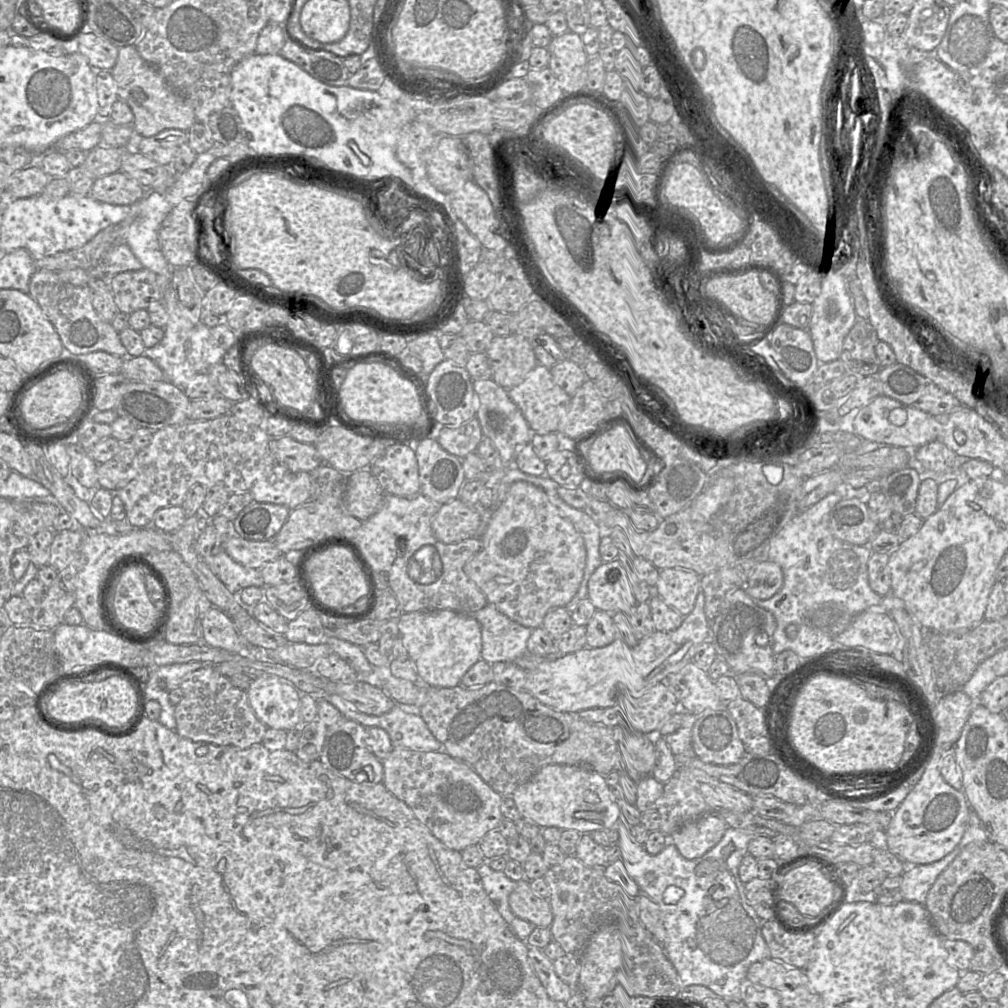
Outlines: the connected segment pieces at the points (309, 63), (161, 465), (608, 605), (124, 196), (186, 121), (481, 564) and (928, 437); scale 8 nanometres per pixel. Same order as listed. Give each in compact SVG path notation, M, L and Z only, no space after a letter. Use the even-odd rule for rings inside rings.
M287 38L279 55L327 85L347 86L350 74L344 65L344 58L331 52L311 49Z
M231 414L206 421L186 421L181 425L160 429L154 432L150 445L138 452L128 466L121 488L113 493L123 502L127 522L133 528L151 527L159 509L181 506L195 485L207 487L207 490L215 485L224 485L230 494L250 491L253 484L276 463L271 452L271 439L262 427L250 426Z
M618 560L602 562L588 580L588 598L597 610L629 613L638 603L625 567Z
M122 171L95 180L90 196L111 205L132 205L145 197L146 189Z
M135 46L119 48L118 58L110 72L117 84L118 99L132 110L134 115L132 127L141 137L151 137L168 129L187 131L196 123L191 105L166 84L159 72L139 55Z
M526 481L513 483L506 493L504 500L495 510L495 513L480 540L480 551L466 562L463 570L468 578L484 593L488 603L495 606L497 610L511 620L531 629L540 628L542 627L544 617L549 610L557 607L565 607L576 595L583 580L586 566L587 553L584 540L575 529L572 522L563 516L559 509L550 502L548 494L543 489Z
M879 395L859 409L854 420L854 433L879 444L906 449L917 449L938 439L942 430L941 419L917 408L905 406L885 395Z

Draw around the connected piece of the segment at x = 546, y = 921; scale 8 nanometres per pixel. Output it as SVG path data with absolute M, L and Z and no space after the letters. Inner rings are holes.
M527 879L519 880L509 896L509 906L519 918L538 928L550 927L553 913L548 899L536 895Z

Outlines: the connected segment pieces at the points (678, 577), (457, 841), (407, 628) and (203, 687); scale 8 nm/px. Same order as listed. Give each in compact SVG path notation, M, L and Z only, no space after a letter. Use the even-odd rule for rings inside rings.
M660 570L654 594L684 617L691 613L700 591L700 576L692 570Z
M394 748L382 760L382 784L413 811L415 817L446 847L462 851L477 845L504 818L504 797L494 791L469 765L444 751L420 752Z
M451 610L403 612L397 619L402 644L414 662L420 683L431 687L451 688L460 685L468 669L481 659L481 626L473 614Z
M205 665L191 675L188 675L176 689L170 692L169 699L174 705L176 732L180 736L195 742L248 748L252 745L260 744L268 729L252 710L247 692L234 687L228 677L215 669L215 665Z

